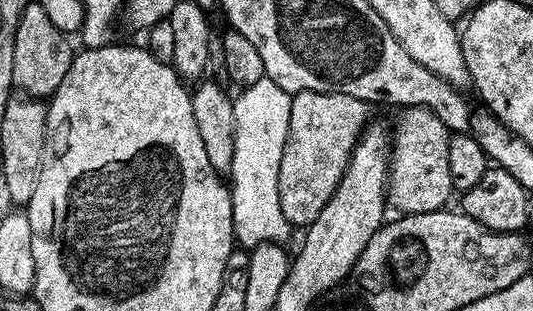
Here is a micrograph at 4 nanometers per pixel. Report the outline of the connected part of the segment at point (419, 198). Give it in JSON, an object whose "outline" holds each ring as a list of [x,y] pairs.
{"outline":[[[410,107],[392,129],[392,156],[388,178],[388,205],[399,214],[431,213],[447,208],[450,193],[455,192],[448,175],[448,143],[451,132],[432,111]]]}

